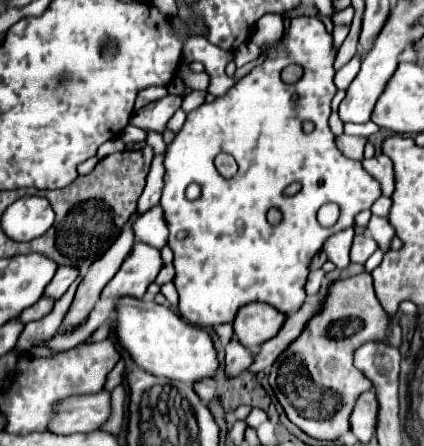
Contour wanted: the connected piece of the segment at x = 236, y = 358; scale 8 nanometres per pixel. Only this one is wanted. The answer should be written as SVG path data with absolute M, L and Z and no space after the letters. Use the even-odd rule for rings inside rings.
M237 337L231 339L231 343L225 349L225 361L223 361L223 369L227 373L227 377L237 377L241 371L245 371L251 365L251 351L247 347L243 347Z

